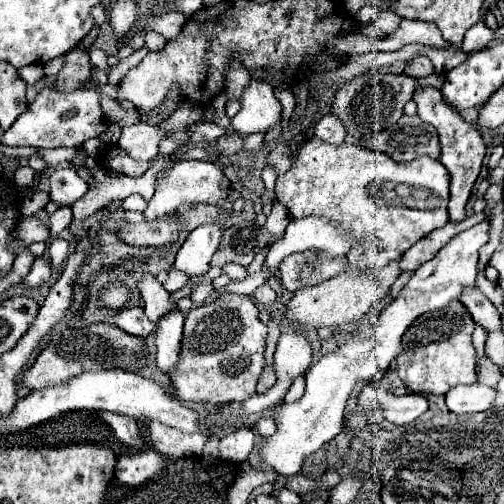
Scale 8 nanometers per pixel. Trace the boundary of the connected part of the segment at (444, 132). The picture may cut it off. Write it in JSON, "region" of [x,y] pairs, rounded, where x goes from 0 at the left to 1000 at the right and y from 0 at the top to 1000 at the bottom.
{"region":[[[827,175],[819,187],[819,198],[827,202],[827,230],[839,242],[851,242],[867,266],[871,266],[871,286],[875,286],[875,325],[891,337],[895,345],[895,397],[891,397],[891,437],[911,440],[923,433],[923,405],[931,397],[935,373],[954,341],[954,321],[962,306],[962,286],[954,278],[950,258],[923,242],[895,210],[887,210],[875,194],[875,183],[867,175]]]}

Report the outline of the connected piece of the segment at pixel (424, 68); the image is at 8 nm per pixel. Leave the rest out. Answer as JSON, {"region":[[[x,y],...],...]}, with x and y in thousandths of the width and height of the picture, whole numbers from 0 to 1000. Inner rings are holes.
{"region":[[[823,111],[808,123],[808,135],[804,135],[804,147],[812,151],[823,151],[823,155],[843,155],[851,147],[859,147],[859,127],[847,111]]]}

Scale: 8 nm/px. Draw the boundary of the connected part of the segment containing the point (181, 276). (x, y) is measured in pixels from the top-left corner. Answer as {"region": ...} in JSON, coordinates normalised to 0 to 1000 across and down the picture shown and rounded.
{"region":[[[339,532],[331,556],[323,560],[323,571],[327,571],[331,579],[351,579],[351,575],[367,571],[367,567],[375,563],[375,556],[379,556],[379,552],[367,548],[367,540],[351,540],[351,532]]]}

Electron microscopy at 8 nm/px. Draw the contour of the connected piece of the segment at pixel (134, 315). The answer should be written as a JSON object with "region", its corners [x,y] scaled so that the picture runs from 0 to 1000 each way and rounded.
{"region":[[[260,607],[260,611],[244,611],[224,639],[232,639],[232,647],[240,655],[252,655],[260,667],[276,667],[288,671],[308,655],[308,643],[292,631],[288,615],[280,607]]]}

